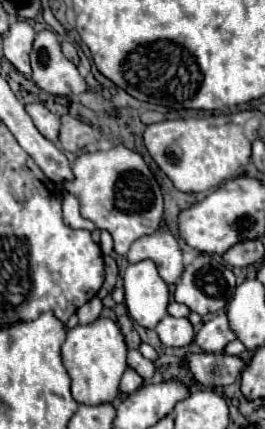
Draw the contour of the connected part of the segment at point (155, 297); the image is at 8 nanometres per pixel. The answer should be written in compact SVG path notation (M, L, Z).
M142 259L128 265L124 273L124 293L128 313L138 325L154 329L166 315L166 307L170 301L168 285L158 275L154 261Z

